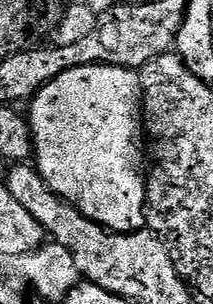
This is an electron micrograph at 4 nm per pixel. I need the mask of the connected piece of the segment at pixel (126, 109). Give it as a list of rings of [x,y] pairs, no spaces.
[[[91,64],[85,68],[71,68],[58,78],[44,85],[30,101],[30,123],[32,125],[32,146],[34,149],[34,167],[42,179],[51,186],[57,196],[61,196],[67,204],[72,204],[86,218],[98,222],[103,228],[112,232],[138,232],[146,224],[146,133],[142,119],[142,93],[140,90],[139,71],[131,68],[115,68],[105,64]]]

